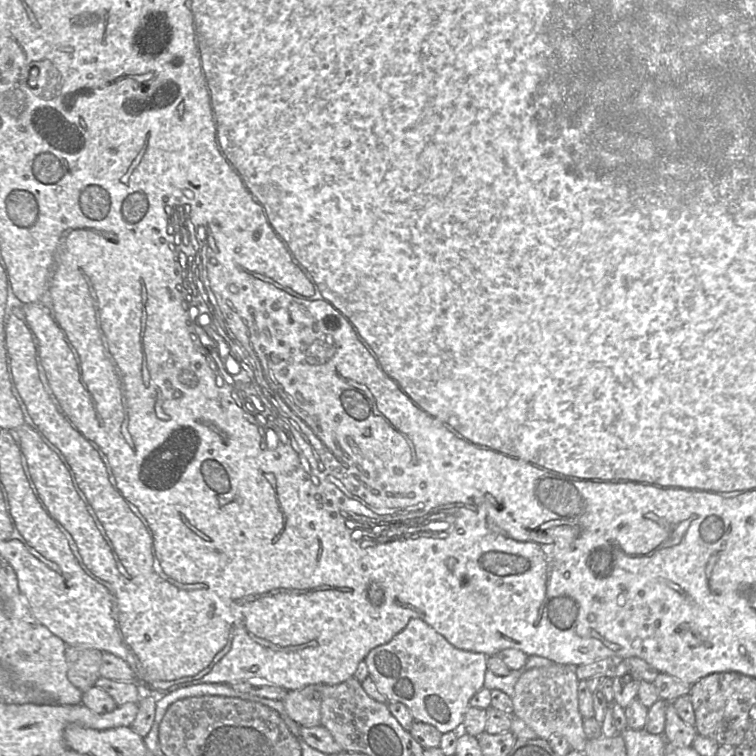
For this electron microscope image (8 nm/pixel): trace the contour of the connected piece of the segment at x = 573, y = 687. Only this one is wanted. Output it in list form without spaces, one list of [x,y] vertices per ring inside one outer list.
[[[552,665],[532,668],[523,673],[514,687],[511,697],[513,715],[521,719],[538,737],[564,736],[571,749],[583,752],[587,737],[583,729],[583,718],[578,707],[578,678],[574,667]]]

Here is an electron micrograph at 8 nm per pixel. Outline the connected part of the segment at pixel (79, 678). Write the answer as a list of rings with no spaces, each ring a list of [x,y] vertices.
[[[66,646],[67,677],[80,691],[85,692],[93,687],[97,679],[100,678],[103,652],[87,646]]]

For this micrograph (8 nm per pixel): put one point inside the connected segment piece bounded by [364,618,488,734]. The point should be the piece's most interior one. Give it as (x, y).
(418, 667)

